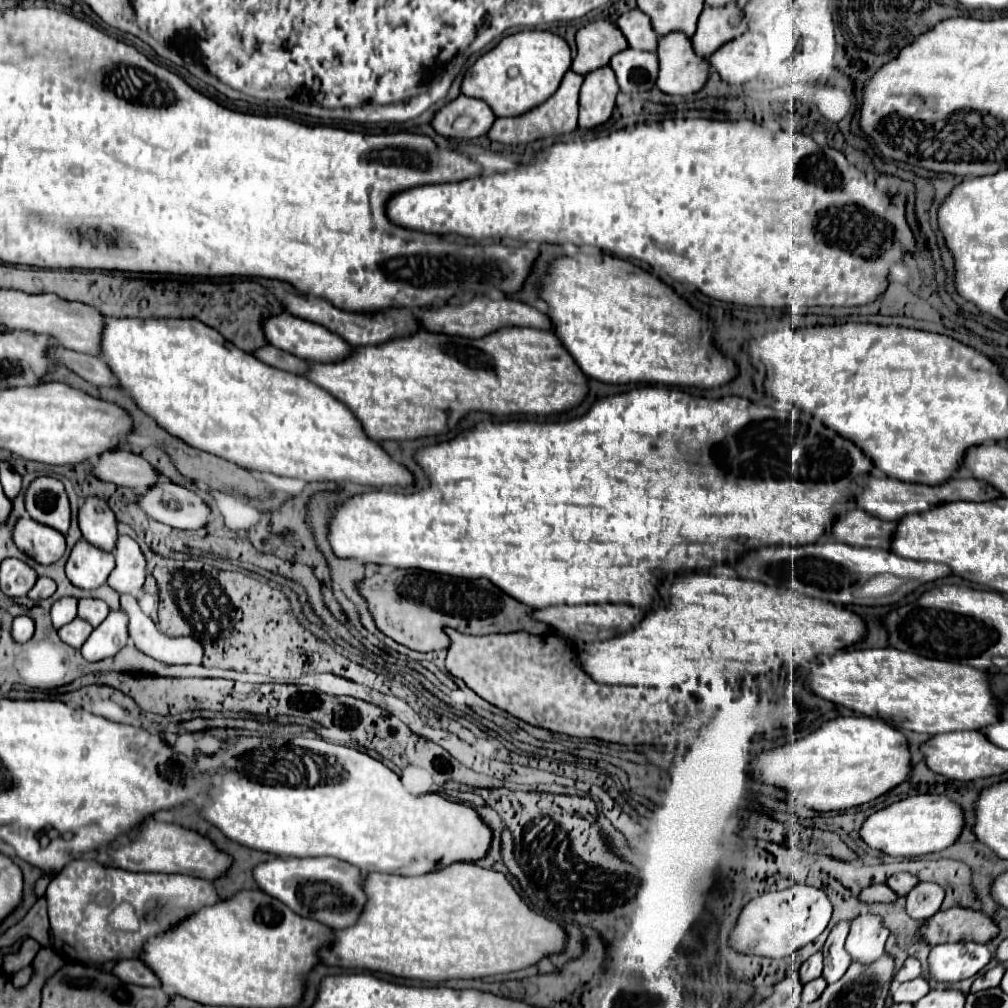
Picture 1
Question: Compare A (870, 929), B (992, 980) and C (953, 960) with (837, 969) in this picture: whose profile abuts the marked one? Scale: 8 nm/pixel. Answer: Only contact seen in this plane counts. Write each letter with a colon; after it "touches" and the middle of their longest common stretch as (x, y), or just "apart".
A: touches (845, 941)
B: apart
C: apart

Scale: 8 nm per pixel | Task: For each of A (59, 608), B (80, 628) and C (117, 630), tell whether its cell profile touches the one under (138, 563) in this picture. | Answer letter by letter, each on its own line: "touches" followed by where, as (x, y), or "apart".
A: apart
B: apart
C: apart

